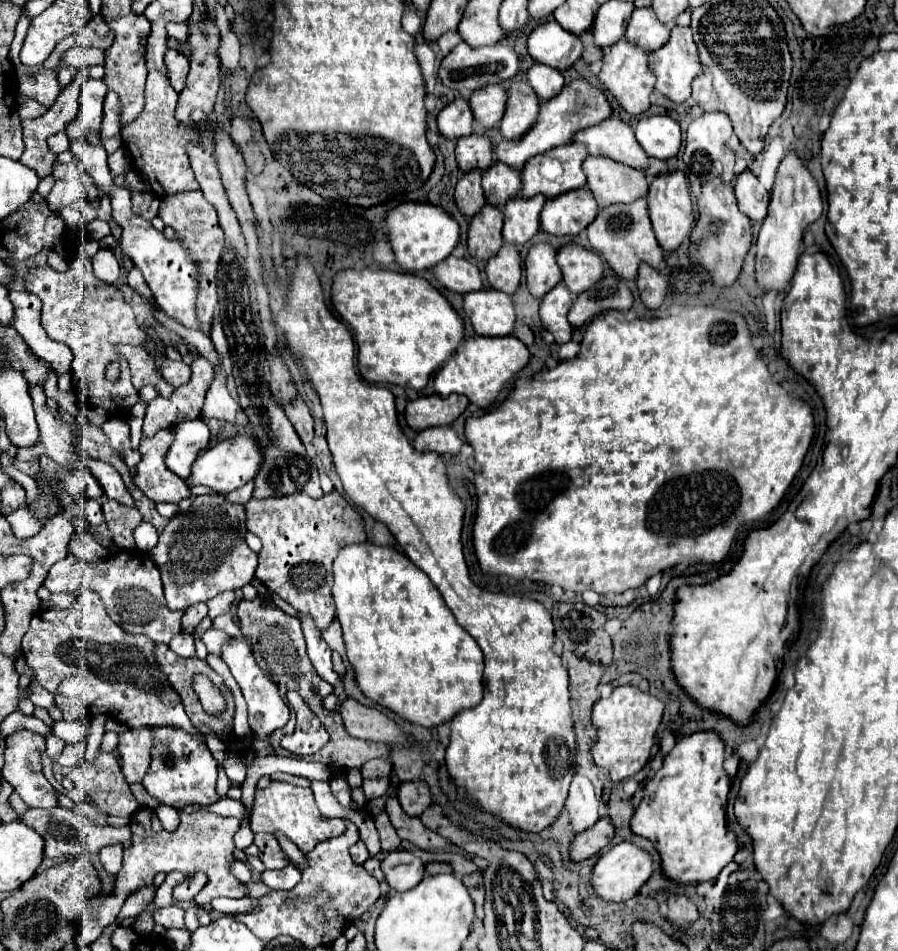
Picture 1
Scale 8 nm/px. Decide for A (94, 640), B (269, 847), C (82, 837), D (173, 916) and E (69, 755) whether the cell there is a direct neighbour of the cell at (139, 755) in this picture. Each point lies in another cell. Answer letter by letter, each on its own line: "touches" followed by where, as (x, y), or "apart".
A: touches (141, 727)
B: apart
C: apart
D: apart
E: apart

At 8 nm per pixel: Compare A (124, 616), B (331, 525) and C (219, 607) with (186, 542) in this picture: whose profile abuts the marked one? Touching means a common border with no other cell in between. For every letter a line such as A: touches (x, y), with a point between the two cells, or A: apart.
A: touches (162, 584)
B: touches (246, 518)
C: touches (218, 594)

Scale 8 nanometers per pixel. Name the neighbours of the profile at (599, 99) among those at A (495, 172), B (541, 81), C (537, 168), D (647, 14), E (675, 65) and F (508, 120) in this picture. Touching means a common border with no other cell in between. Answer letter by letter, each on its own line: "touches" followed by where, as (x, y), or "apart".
A: touches (507, 165)
B: touches (554, 96)
C: touches (543, 153)
D: apart
E: apart
F: touches (528, 128)

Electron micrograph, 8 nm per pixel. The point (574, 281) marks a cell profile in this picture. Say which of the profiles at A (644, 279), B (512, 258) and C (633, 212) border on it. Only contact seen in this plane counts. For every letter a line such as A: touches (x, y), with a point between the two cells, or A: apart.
A: apart
B: apart
C: touches (599, 254)

